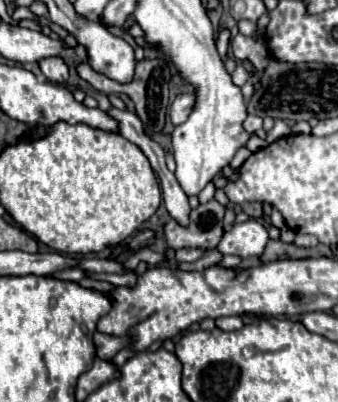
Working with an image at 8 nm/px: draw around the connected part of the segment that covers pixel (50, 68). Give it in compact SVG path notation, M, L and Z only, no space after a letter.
M44 58L40 62L40 68L44 72L44 76L50 80L50 82L56 82L56 84L64 84L68 80L68 66L62 58Z

